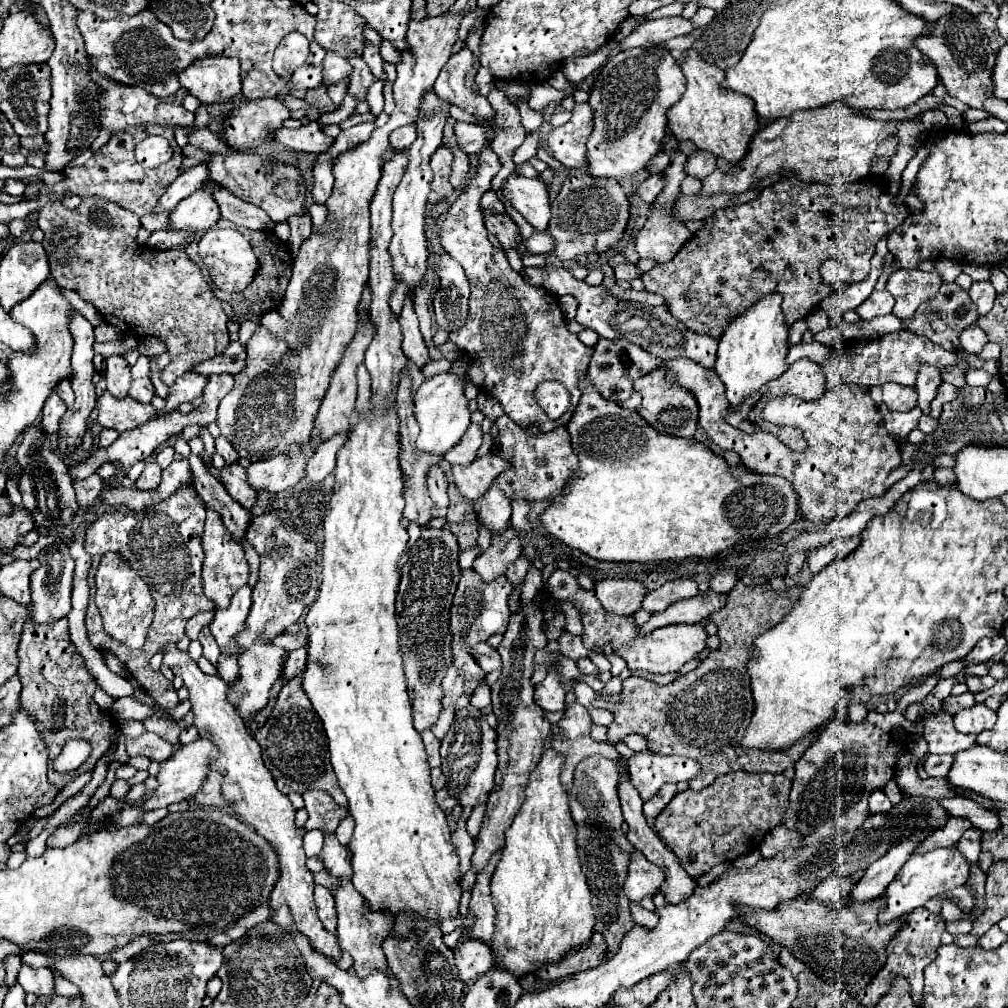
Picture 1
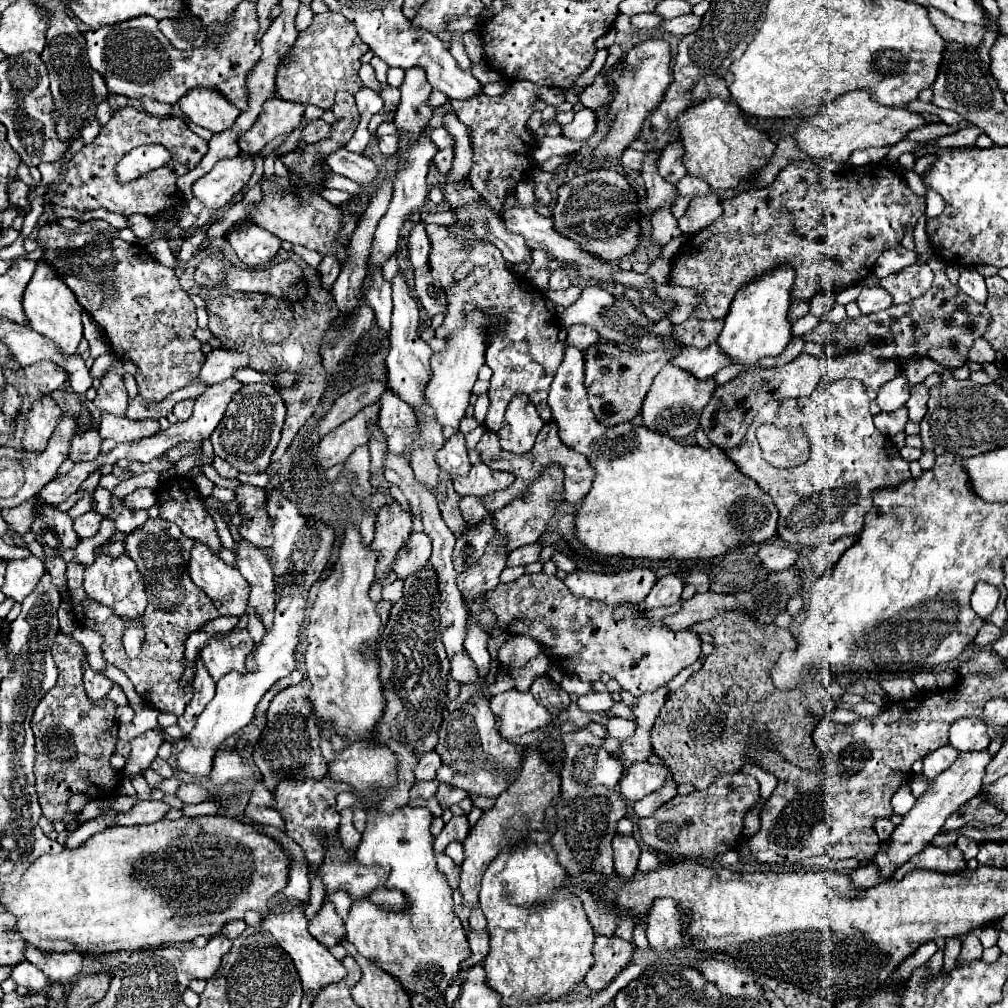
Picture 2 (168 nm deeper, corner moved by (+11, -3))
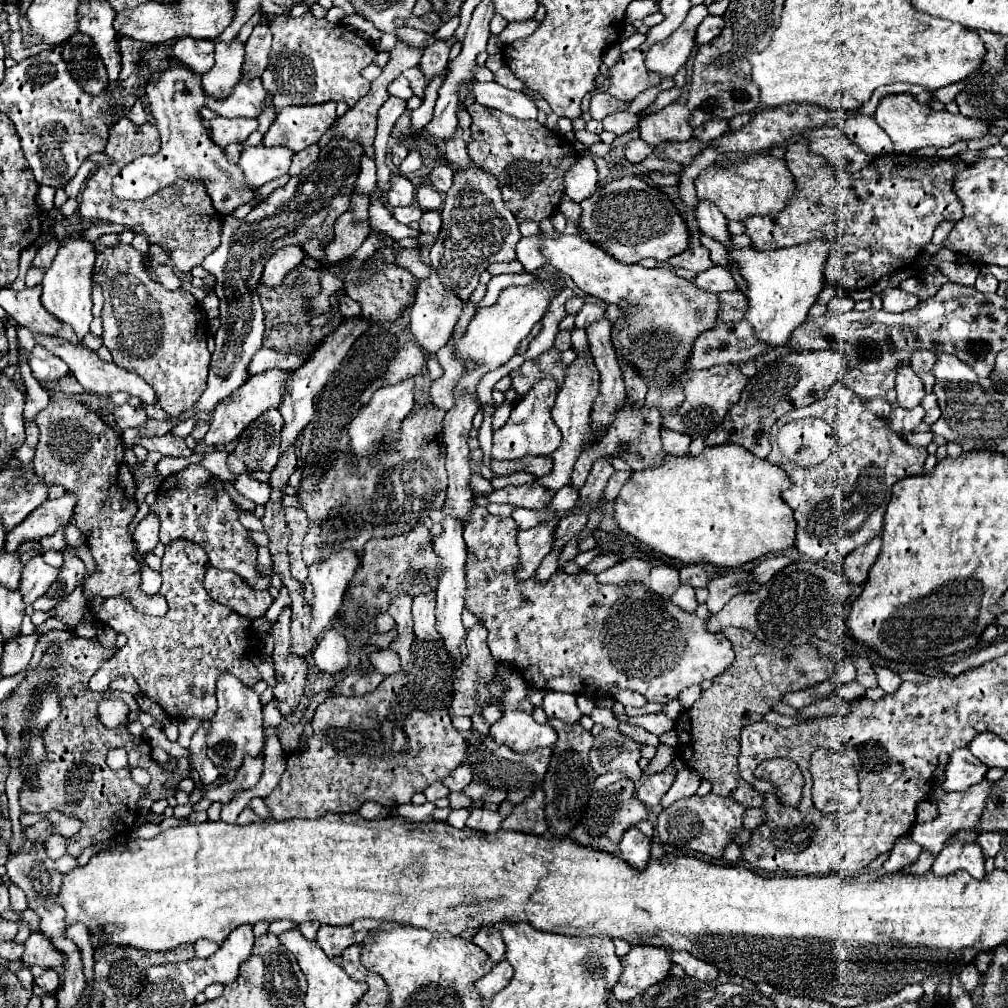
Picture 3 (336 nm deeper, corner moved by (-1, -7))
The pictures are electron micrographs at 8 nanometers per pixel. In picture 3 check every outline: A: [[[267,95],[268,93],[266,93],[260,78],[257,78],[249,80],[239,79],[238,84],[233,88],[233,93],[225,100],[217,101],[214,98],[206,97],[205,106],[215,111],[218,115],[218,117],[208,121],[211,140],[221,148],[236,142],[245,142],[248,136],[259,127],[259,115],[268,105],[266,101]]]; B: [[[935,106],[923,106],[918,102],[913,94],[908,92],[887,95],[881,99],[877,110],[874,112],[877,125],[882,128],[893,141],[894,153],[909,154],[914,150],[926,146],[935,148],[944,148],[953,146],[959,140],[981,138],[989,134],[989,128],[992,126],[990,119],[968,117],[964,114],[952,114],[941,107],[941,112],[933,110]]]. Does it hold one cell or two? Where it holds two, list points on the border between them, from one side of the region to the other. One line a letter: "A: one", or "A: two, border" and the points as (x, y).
A: two, border (218, 116), (230, 118), (244, 116), (257, 119)
B: one

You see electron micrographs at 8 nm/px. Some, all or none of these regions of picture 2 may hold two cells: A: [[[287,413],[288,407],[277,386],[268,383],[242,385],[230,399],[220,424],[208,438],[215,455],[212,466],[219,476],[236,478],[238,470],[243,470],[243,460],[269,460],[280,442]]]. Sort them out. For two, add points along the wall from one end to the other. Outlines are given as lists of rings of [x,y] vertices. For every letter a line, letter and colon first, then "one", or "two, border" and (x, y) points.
A: two, border (215, 455), (228, 461), (237, 471)

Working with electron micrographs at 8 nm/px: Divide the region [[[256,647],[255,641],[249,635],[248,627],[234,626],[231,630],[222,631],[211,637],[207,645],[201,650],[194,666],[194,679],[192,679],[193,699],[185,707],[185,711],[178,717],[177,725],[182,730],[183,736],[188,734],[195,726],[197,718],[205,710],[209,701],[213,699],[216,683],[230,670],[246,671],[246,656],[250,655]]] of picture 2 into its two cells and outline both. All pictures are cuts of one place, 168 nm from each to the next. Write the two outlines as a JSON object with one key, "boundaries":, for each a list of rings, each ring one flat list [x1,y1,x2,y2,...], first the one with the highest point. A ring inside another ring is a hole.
{"boundaries":[[[234,626,211,637,199,655,211,679,217,683,230,670,246,671,246,656,256,647,248,627]],[[200,657,196,659,194,666,194,679,191,683,193,687,193,699,185,707,185,711,178,717,177,725,182,730,183,736,188,734,195,726,197,718,205,710,209,701,213,699,216,691,216,683,207,673,205,665,202,665]]]}

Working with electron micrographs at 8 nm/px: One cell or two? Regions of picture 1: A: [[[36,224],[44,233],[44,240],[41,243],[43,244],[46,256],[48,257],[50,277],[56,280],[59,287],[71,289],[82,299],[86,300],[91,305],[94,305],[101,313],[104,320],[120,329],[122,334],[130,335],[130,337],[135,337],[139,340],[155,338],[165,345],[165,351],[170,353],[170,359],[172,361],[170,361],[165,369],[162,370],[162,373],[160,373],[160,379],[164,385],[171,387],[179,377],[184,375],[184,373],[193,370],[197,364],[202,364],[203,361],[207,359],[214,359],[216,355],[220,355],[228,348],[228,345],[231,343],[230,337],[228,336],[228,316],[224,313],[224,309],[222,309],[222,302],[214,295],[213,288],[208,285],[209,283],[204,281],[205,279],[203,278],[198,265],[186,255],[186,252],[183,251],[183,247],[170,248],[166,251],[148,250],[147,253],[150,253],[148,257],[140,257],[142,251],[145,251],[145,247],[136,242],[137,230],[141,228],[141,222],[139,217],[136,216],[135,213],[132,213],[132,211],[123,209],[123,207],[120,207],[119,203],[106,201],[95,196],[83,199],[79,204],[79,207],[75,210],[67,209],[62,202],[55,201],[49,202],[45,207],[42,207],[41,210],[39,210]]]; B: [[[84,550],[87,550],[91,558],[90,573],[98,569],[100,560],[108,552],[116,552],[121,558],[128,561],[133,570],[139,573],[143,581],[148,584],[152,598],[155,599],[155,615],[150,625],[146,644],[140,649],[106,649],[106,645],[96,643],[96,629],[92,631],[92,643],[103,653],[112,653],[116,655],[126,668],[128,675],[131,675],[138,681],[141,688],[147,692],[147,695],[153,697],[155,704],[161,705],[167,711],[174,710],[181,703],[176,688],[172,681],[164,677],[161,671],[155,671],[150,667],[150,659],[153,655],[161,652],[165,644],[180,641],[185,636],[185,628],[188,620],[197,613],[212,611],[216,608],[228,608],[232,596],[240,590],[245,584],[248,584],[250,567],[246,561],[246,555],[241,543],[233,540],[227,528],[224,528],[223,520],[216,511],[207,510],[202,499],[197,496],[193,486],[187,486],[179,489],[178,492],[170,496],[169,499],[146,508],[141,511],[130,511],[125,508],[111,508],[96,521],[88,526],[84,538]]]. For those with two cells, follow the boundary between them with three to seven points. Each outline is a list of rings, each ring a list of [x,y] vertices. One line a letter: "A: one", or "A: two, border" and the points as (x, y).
A: one
B: two, border (207, 510), (200, 537), (202, 547), (200, 575), (203, 592), (217, 607)

